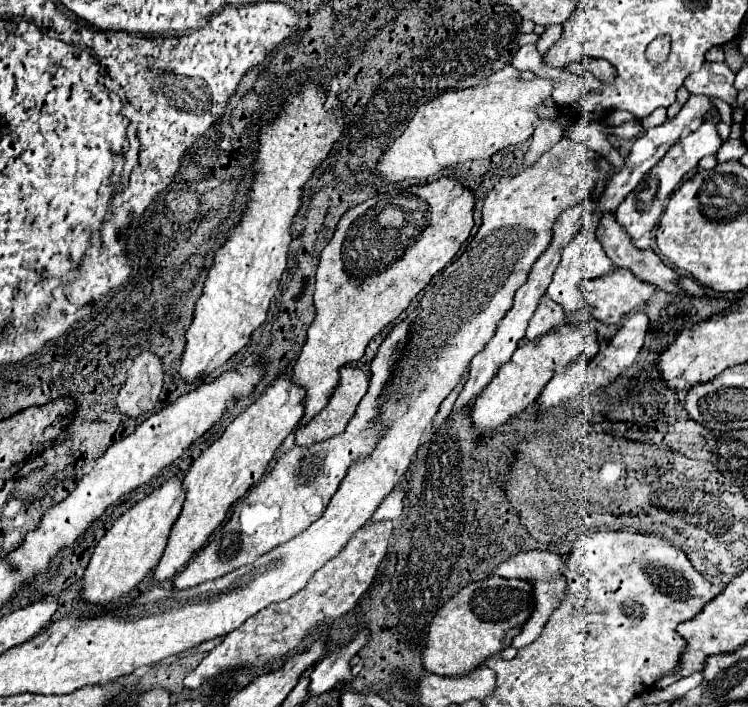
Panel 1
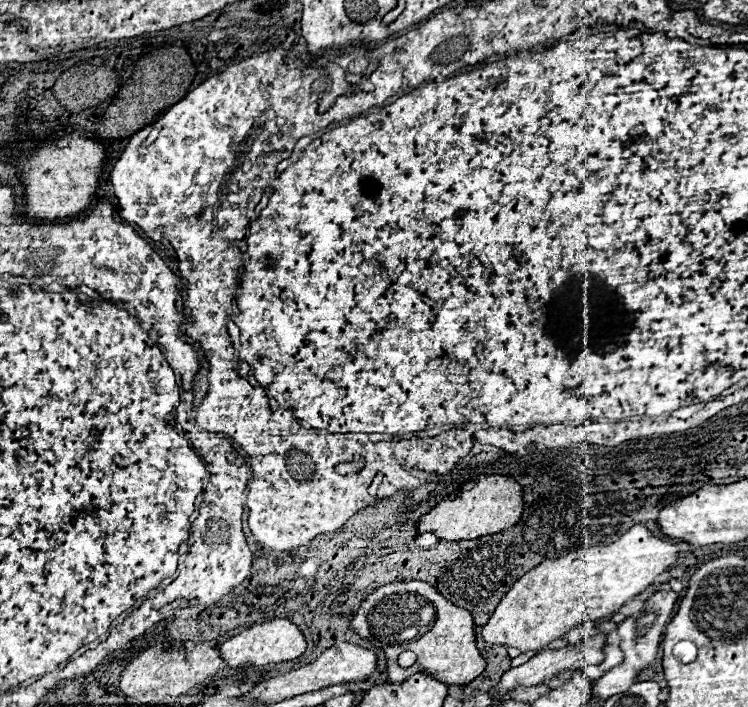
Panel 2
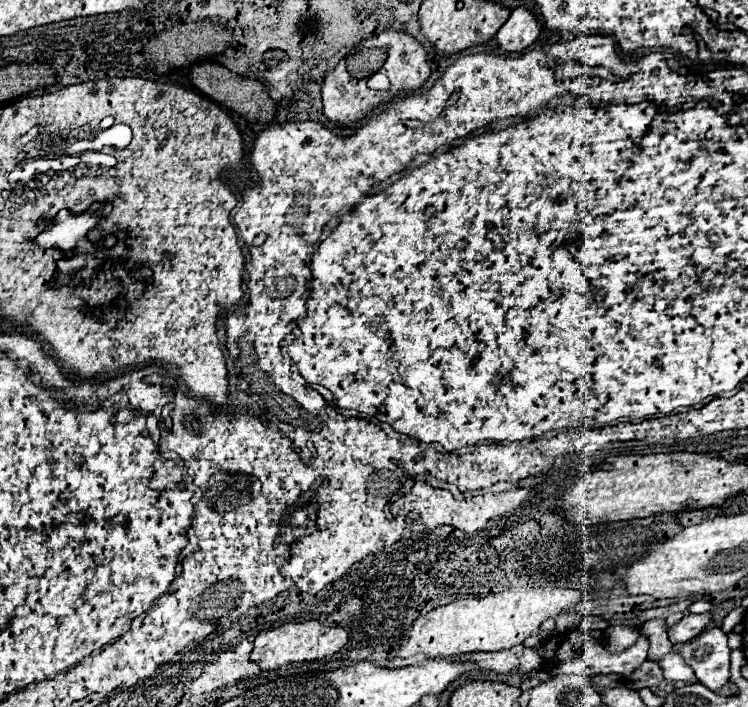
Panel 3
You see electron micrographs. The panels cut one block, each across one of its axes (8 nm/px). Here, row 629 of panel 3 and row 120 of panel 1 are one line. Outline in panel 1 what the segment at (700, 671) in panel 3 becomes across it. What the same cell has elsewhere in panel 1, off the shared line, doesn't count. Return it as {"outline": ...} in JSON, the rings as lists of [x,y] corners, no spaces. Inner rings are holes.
{"outline":[[[714,114],[710,120],[706,120],[698,130],[694,130],[692,134],[688,134],[684,140],[680,140],[678,144],[674,144],[666,156],[642,178],[642,182],[624,198],[624,202],[616,208],[614,218],[616,222],[626,230],[626,234],[632,240],[642,238],[642,234],[648,234],[654,230],[654,226],[660,222],[662,212],[666,210],[666,204],[670,200],[670,196],[678,190],[678,186],[682,184],[682,178],[692,172],[694,168],[698,168],[698,162],[704,156],[712,156],[718,152],[718,148],[722,146],[722,138],[718,136],[714,124],[720,122],[720,114]]]}

